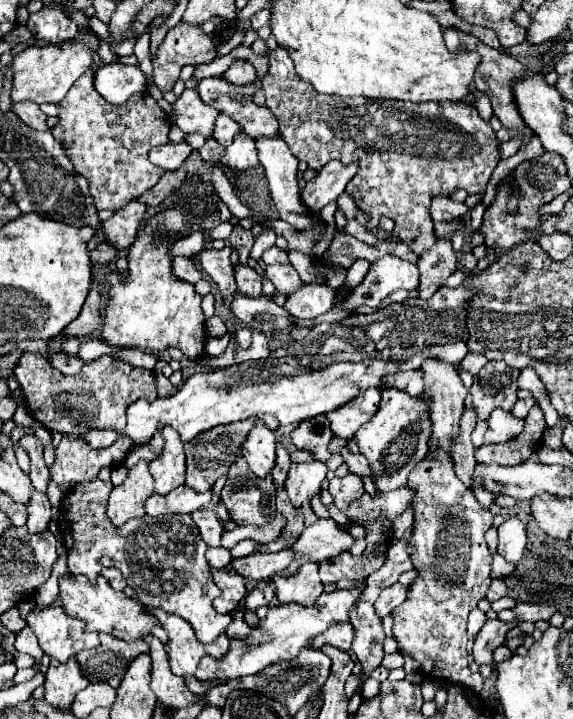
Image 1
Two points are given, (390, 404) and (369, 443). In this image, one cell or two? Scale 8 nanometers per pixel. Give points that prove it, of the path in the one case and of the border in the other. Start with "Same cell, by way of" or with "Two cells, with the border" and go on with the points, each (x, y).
Same cell, by way of (376, 424)

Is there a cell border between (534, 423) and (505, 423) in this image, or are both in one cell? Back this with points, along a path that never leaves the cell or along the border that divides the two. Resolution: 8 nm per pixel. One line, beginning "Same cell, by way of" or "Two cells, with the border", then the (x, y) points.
Two cells, with the border (485, 443), (506, 443), (511, 441), (511, 439), (518, 437), (523, 432), (524, 429), (524, 418)

